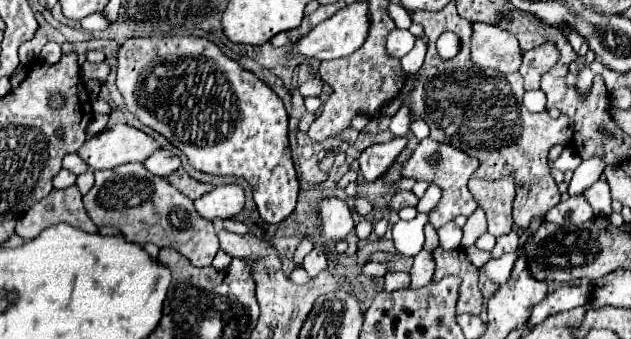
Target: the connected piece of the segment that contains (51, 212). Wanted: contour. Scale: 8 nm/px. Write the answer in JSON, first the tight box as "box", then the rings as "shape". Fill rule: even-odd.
{"box":[16,189,98,241],"shape":[[[52,189],[16,223],[16,235],[28,241],[58,223],[68,223],[86,233],[98,233],[98,227],[84,211],[82,195],[78,189]]]}

